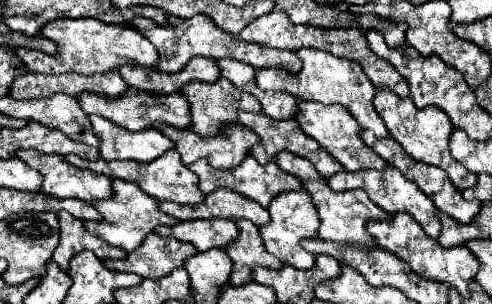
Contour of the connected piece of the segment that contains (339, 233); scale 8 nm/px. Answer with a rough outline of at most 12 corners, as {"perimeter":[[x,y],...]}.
{"perimeter":[[287,151],[295,175],[319,213],[317,237],[373,247],[367,219],[387,219],[363,189],[335,193],[315,167]]}

